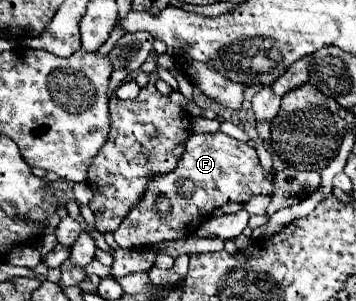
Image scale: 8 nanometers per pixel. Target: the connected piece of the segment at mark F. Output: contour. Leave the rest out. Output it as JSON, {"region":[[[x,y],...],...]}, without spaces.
{"region":[[[224,132],[192,134],[176,168],[168,174],[154,174],[148,180],[144,198],[128,212],[114,240],[120,248],[154,246],[166,240],[192,236],[196,226],[210,218],[212,212],[230,202],[248,202],[256,194],[272,194],[272,174],[266,176],[258,154],[252,146],[238,142]]]}

